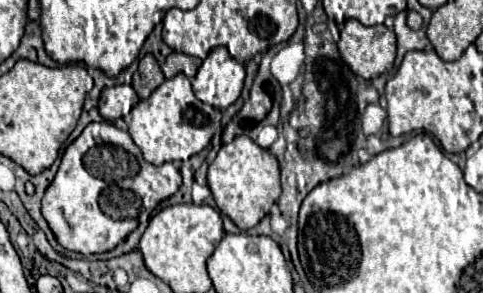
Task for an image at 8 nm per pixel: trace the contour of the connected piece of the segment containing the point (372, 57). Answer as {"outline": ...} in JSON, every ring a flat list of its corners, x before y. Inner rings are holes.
{"outline":[[348,20,340,32,340,40,338,40,338,50,342,54,342,60,350,66,350,70,358,76,362,76,364,80,372,80,388,70,392,70,394,66,394,58,396,58,396,36,390,28,386,28,384,24,380,26,364,26,358,20]]}

